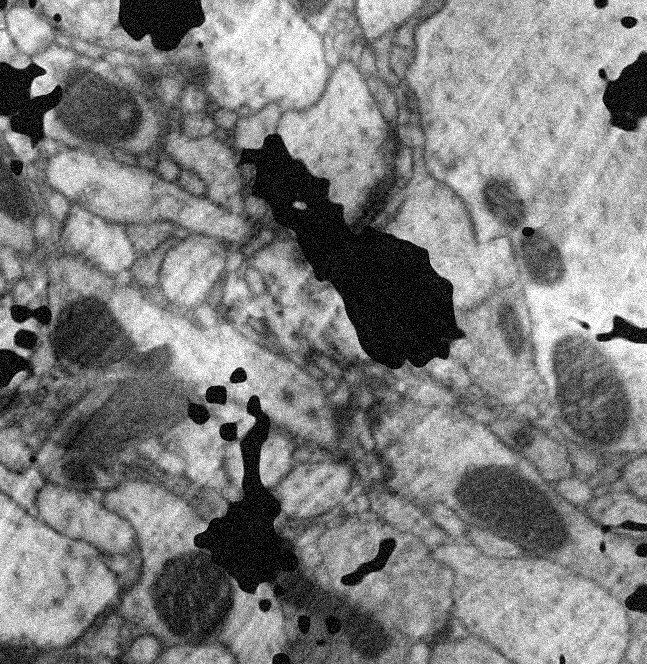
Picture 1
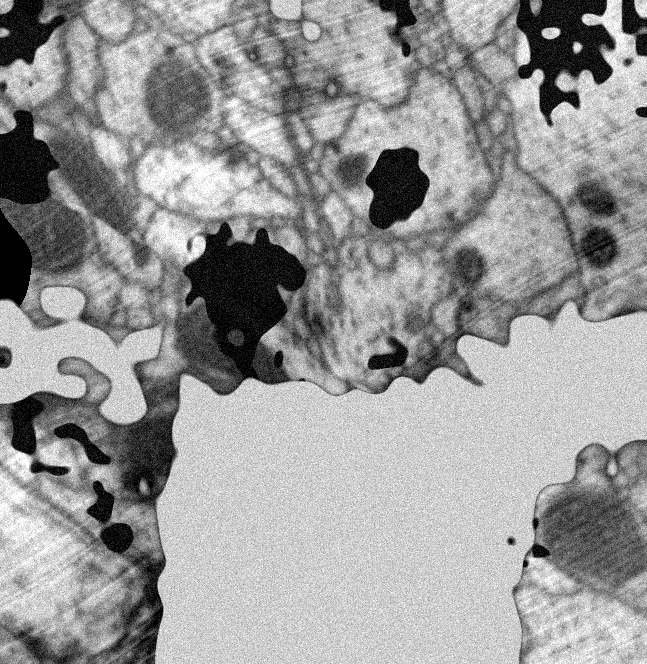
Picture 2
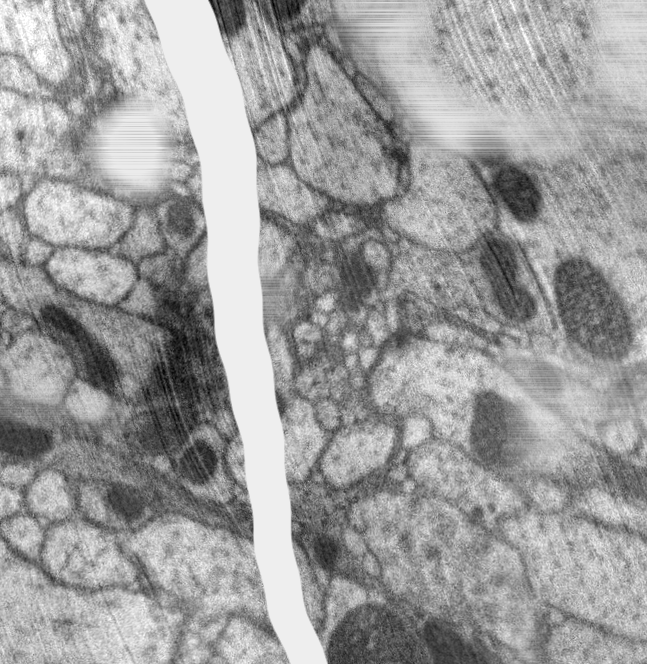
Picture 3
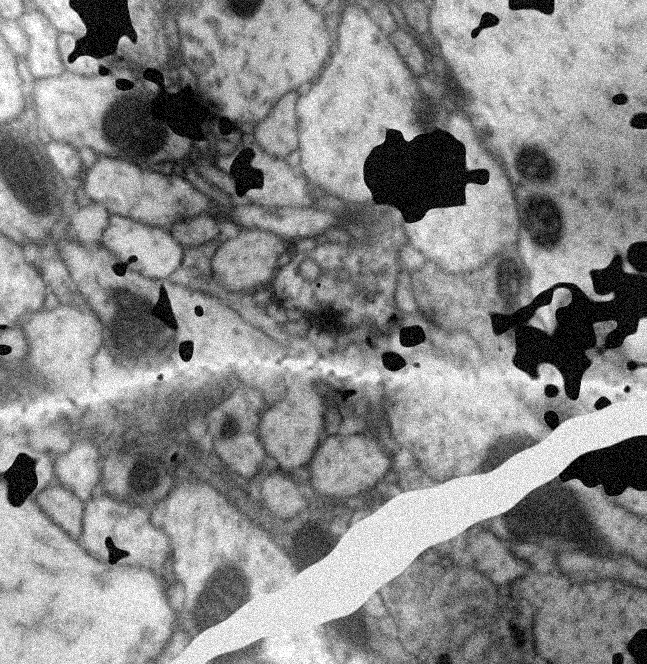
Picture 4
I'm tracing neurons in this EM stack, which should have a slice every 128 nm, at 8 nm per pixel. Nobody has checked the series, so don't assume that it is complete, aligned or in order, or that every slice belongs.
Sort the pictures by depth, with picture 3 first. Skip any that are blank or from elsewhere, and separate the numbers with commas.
3, 4, 1, 2

